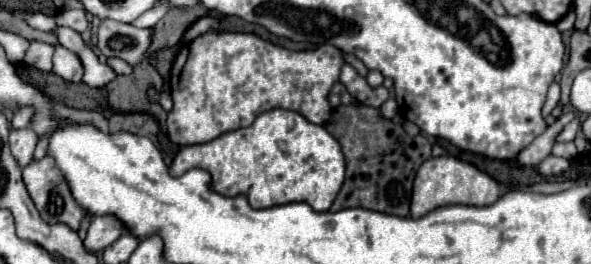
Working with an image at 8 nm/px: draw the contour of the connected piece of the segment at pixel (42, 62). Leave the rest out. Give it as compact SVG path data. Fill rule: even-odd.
M30 42L30 48L26 52L24 62L28 66L34 66L38 70L50 72L52 70L52 54L54 54L54 46L46 44L46 42Z

